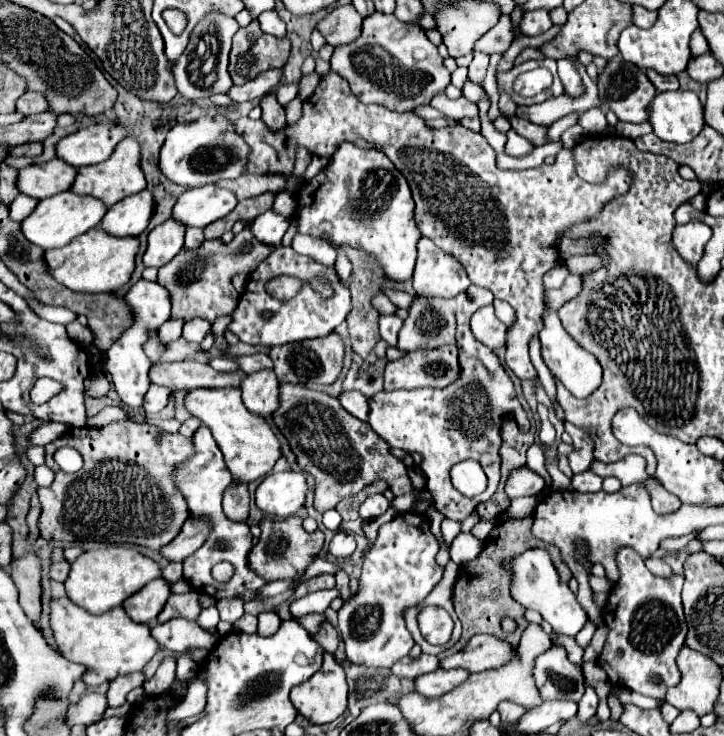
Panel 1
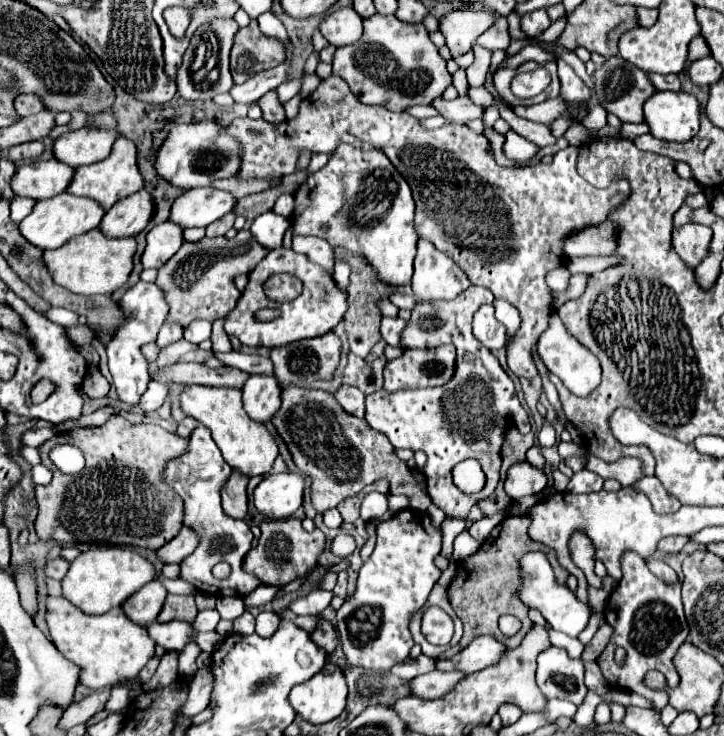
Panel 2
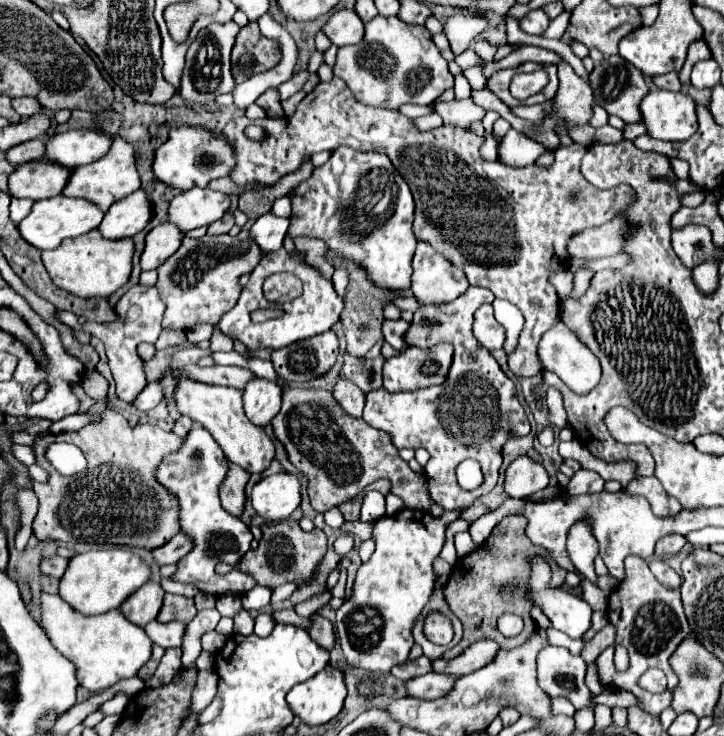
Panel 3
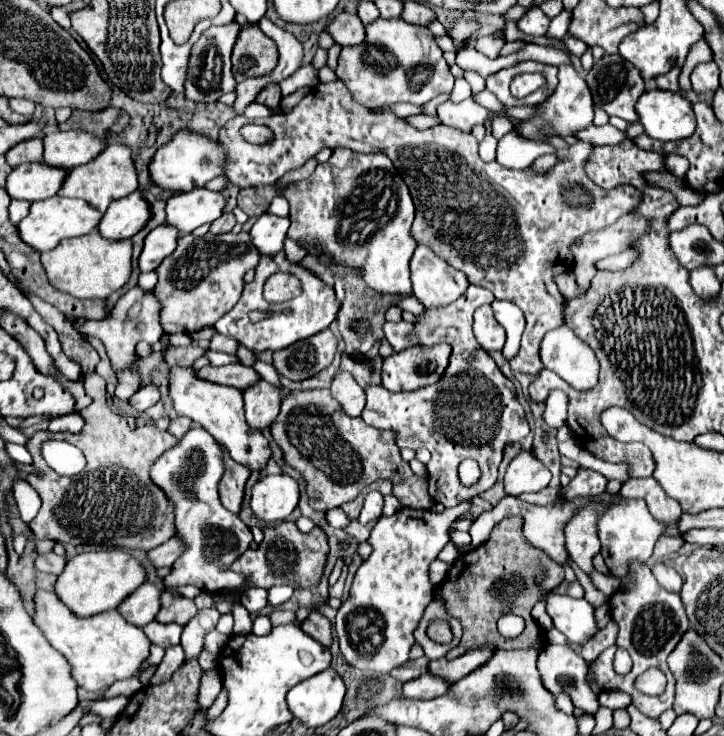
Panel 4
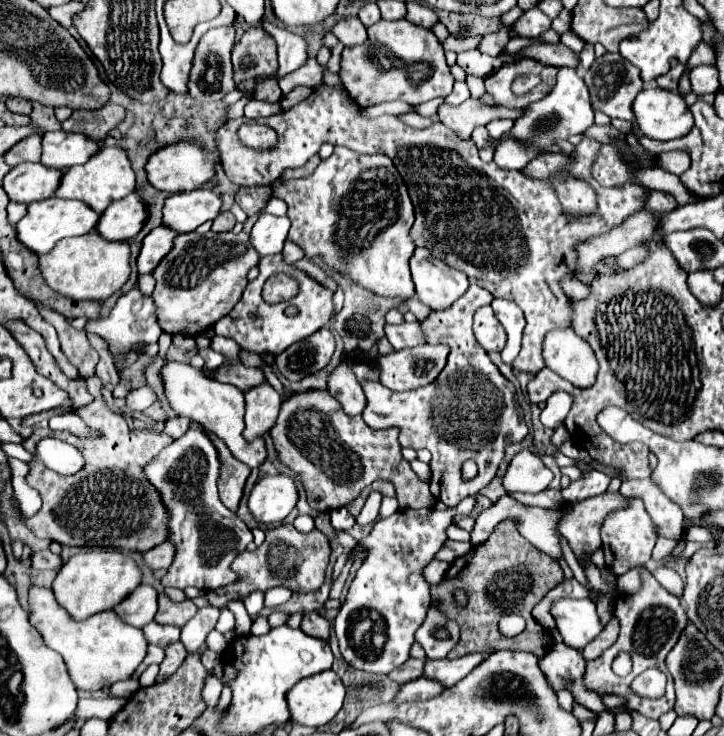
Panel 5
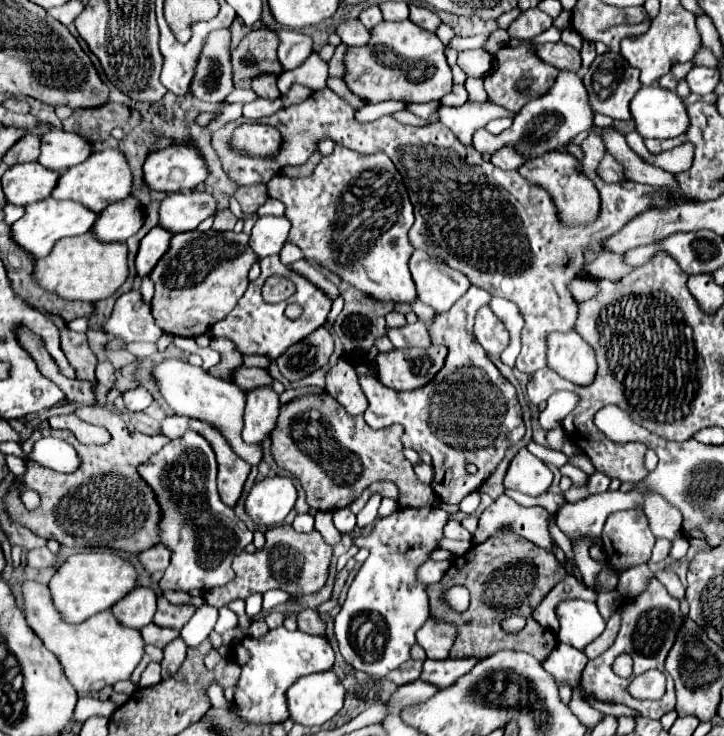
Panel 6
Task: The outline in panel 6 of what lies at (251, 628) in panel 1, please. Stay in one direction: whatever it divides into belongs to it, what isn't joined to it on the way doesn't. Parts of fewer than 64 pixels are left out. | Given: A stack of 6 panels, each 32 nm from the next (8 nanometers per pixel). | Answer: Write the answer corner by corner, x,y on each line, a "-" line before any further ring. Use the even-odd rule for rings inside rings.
232,600
232,602
228,604
228,608
230,608
230,610
234,610
234,612
238,614
238,627
247,634
250,625
244,625
244,600

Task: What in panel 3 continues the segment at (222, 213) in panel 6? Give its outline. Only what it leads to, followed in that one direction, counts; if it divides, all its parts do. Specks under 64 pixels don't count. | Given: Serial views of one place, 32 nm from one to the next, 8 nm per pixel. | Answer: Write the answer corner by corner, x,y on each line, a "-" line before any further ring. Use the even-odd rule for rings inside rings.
226,212
220,220
216,220
208,226
208,234
226,234
226,232
230,232
232,226
234,226
234,214

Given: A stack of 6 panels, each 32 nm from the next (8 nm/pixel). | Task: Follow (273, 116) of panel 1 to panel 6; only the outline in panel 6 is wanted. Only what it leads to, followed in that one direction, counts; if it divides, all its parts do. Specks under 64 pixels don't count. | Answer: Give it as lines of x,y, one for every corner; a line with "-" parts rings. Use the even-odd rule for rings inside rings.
260,74
260,76
254,76
250,80
250,86
252,86
252,90
260,98
278,98
280,96
280,92
276,88
276,74

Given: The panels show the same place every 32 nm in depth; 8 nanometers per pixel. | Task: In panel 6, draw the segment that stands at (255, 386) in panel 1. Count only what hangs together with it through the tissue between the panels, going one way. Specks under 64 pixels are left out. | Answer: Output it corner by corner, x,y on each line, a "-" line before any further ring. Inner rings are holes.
272,388
250,390
246,396
242,440
246,444
260,444
266,438
270,438
272,430
276,428
278,410
278,394

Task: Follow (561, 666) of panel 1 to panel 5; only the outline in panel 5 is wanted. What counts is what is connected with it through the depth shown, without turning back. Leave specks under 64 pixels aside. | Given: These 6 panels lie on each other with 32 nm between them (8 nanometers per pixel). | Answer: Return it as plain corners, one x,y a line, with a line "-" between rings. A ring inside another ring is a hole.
554,644
544,658
540,658
540,668
542,672
548,676
550,684
554,686
554,690
562,690
568,688
574,696
576,702
584,704
586,708
594,710
594,712
612,712
612,714
620,714
620,712
630,712
626,706
620,708
608,708
600,696
596,696
594,692
584,688
582,676
584,676
584,668
586,668
586,658
572,646
566,644

